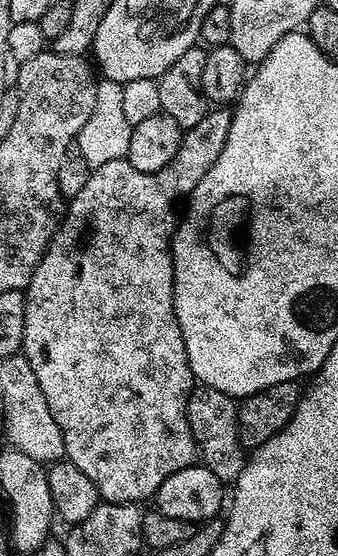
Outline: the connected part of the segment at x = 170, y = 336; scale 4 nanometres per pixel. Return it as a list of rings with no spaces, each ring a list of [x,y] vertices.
[[[211,107],[201,119],[201,123],[197,123],[197,127],[186,130],[179,144],[179,150],[174,159],[165,167],[161,167],[161,171],[153,171],[146,173],[145,171],[137,171],[137,167],[133,167],[129,162],[124,160],[103,163],[101,166],[92,168],[89,175],[89,183],[85,183],[85,187],[81,187],[81,191],[77,191],[77,195],[70,198],[69,204],[66,206],[65,212],[62,214],[59,227],[56,229],[53,239],[47,244],[45,255],[41,259],[41,263],[37,263],[37,271],[33,271],[33,279],[27,285],[25,296],[27,298],[27,306],[25,307],[25,331],[23,332],[23,348],[22,356],[26,357],[27,362],[33,367],[33,375],[37,375],[37,383],[41,383],[41,391],[45,395],[45,399],[49,403],[49,411],[53,411],[53,419],[57,419],[57,427],[61,427],[61,435],[65,439],[65,447],[67,448],[65,457],[77,467],[81,467],[81,471],[85,471],[85,475],[89,475],[89,479],[93,479],[93,483],[97,487],[100,498],[103,501],[130,501],[132,503],[143,503],[143,500],[154,498],[155,493],[161,487],[161,483],[165,483],[165,479],[169,479],[169,475],[173,475],[177,471],[181,471],[185,467],[196,464],[197,450],[193,435],[190,433],[189,423],[186,421],[186,403],[190,397],[193,388],[193,378],[191,376],[191,368],[189,367],[189,355],[185,355],[185,339],[181,335],[181,327],[177,323],[177,315],[173,307],[173,259],[171,258],[171,238],[175,236],[175,226],[177,224],[177,213],[175,217],[175,204],[182,202],[191,196],[193,187],[197,187],[197,183],[201,183],[201,175],[205,175],[205,171],[209,171],[209,167],[217,159],[217,155],[221,155],[221,147],[225,147],[225,139],[229,139],[229,127],[231,126],[232,110],[227,107]]]

